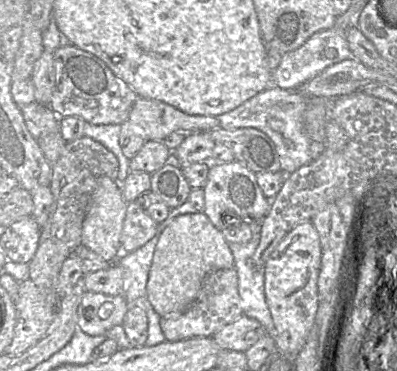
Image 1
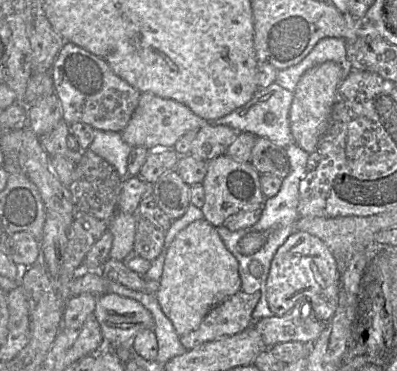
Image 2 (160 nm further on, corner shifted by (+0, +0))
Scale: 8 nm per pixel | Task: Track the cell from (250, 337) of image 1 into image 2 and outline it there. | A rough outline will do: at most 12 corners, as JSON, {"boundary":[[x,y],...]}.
{"boundary":[[308,301],[253,322],[267,348],[312,344],[328,322]]}

